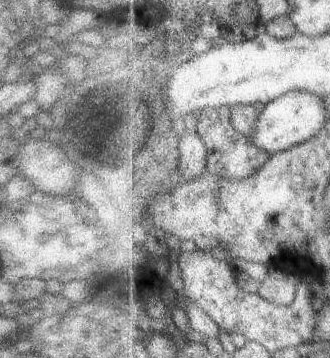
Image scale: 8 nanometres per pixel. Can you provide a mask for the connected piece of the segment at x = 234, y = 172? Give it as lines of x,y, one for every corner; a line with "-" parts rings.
230,107
205,109
201,112
195,130
204,144
207,145
208,161
206,170
212,172
212,174
224,176
228,180
243,180
244,178
250,178
260,168
264,168
271,158
264,150
260,150
258,146
255,146
249,140
249,137
236,131
236,128
232,125
232,112
233,108

